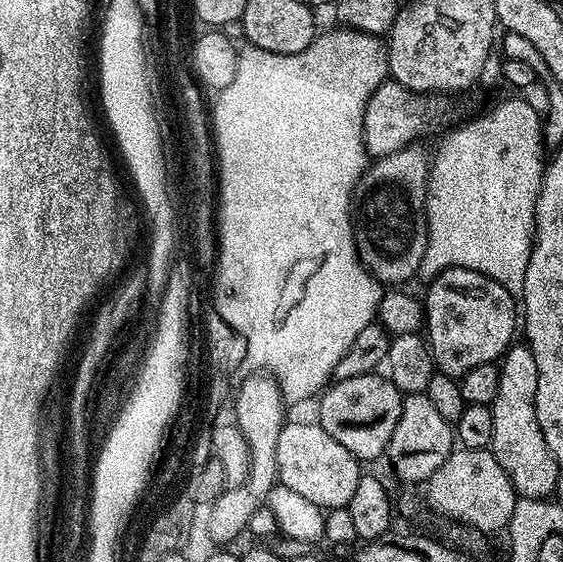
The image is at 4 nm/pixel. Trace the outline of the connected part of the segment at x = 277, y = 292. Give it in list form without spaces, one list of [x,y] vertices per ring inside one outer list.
[[[337,29],[318,34],[316,39],[303,49],[303,53],[280,55],[267,53],[258,47],[242,46],[237,52],[237,68],[231,85],[216,92],[217,104],[211,107],[211,134],[215,140],[215,159],[219,164],[219,193],[225,198],[224,254],[222,255],[220,300],[215,310],[228,324],[234,323],[248,338],[248,359],[252,363],[260,363],[272,368],[274,377],[281,387],[281,393],[290,404],[301,403],[313,394],[326,390],[333,379],[335,365],[339,365],[339,357],[351,349],[355,337],[359,337],[362,329],[377,317],[377,306],[383,294],[382,284],[378,283],[366,271],[357,258],[357,240],[353,238],[353,191],[357,187],[361,174],[367,166],[365,143],[361,139],[363,113],[371,93],[379,89],[389,75],[389,48],[378,36],[368,35],[352,29]]]

